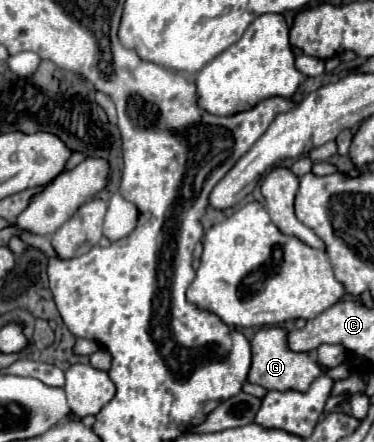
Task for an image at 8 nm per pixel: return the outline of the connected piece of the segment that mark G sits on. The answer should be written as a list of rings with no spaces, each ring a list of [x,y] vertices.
[[[282,328],[258,330],[250,344],[252,344],[252,366],[250,366],[250,372],[248,372],[248,382],[260,384],[266,390],[306,392],[310,388],[310,384],[320,374],[328,374],[334,380],[348,378],[353,374],[352,368],[347,364],[342,364],[324,372],[310,354],[296,354],[296,352],[288,350],[288,346],[286,346],[286,330],[282,330]]]

